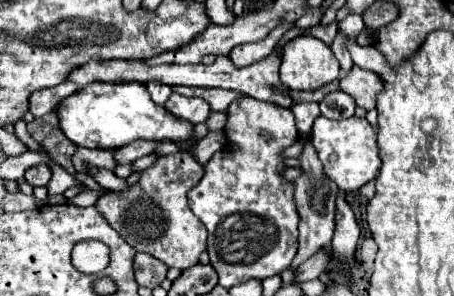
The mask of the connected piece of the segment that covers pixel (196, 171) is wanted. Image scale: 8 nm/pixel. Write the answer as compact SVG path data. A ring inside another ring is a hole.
M176 152L168 154L164 158L158 158L150 168L140 172L140 180L132 184L126 192L106 192L98 198L96 210L100 216L106 218L106 222L130 244L136 248L136 252L146 252L158 260L162 260L166 266L174 266L178 270L186 270L194 264L198 264L200 254L206 250L206 228L204 224L190 212L186 194L202 180L202 164L194 160L190 152Z

